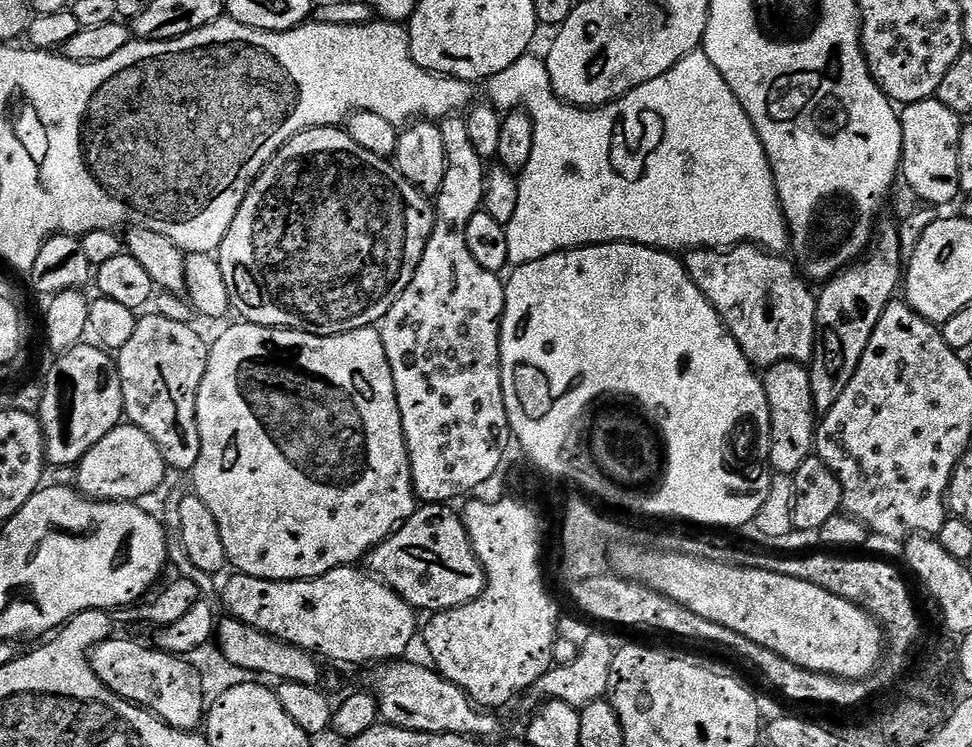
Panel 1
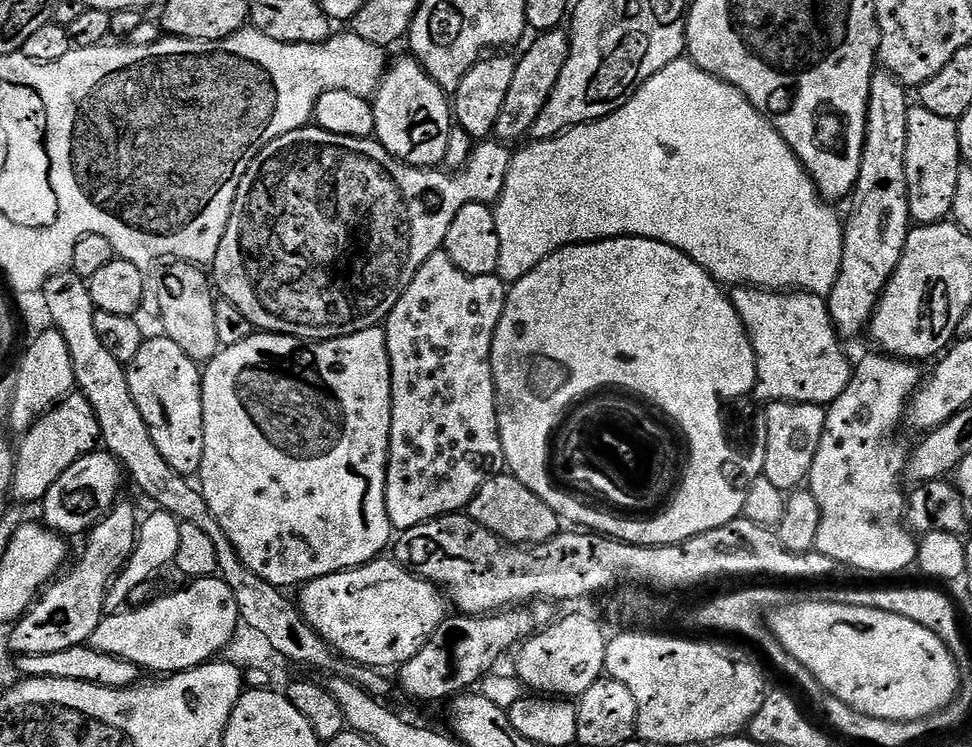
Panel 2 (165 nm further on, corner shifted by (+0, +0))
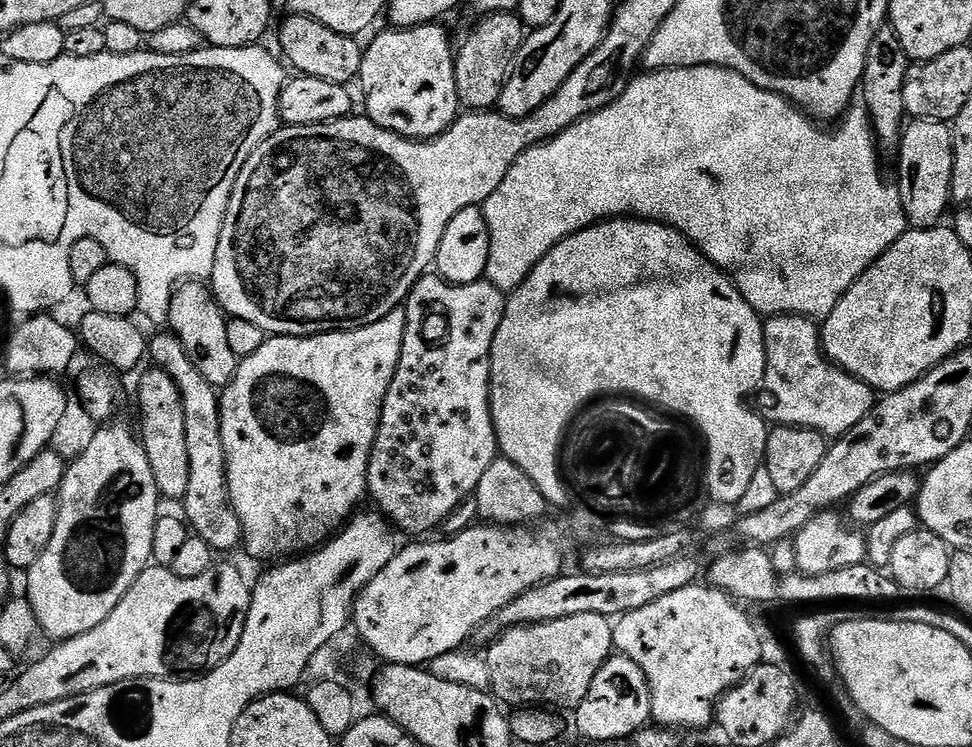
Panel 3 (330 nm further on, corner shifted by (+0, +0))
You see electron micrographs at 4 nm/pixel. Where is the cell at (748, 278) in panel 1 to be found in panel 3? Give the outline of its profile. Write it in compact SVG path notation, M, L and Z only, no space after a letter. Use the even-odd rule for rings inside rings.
M770 316L764 320L764 345L766 346L766 370L764 371L763 391L768 391L774 399L762 409L762 415L769 425L779 426L782 428L809 428L814 432L820 432L825 438L839 438L846 435L850 430L854 430L854 426L858 426L858 422L862 422L862 418L866 418L866 414L870 414L870 410L878 402L877 393L866 382L862 382L858 378L854 378L849 372L844 372L838 365L833 364L827 356L824 355L824 347L820 344L820 328L817 321L808 319L807 316Z

